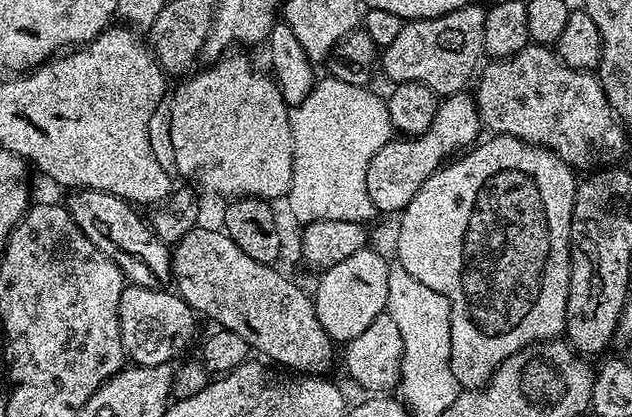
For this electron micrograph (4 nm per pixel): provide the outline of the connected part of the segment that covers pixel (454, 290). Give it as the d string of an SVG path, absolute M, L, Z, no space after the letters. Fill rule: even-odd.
M494 134L487 142L479 141L461 156L447 161L441 170L428 176L416 192L416 196L412 196L410 203L401 210L399 218L402 219L398 222L397 265L403 266L411 276L416 276L420 284L428 284L428 288L440 292L448 300L450 339L452 340L450 349L452 376L456 376L462 390L482 389L504 360L508 360L510 356L520 352L531 342L548 342L557 339L565 331L566 309L570 295L570 225L578 184L579 179L576 177L574 167L560 156L553 154L551 150L546 150L543 146L531 146L530 143L507 134Z

